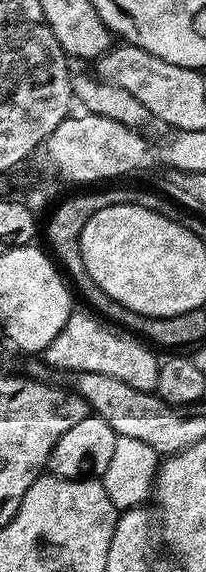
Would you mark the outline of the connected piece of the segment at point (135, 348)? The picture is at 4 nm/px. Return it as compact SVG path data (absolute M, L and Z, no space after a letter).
M71 310L64 329L56 333L56 341L52 341L52 345L46 347L45 366L50 369L55 367L59 373L68 371L104 373L104 377L116 377L116 381L124 381L124 385L132 385L132 389L157 392L160 381L159 356L154 356L155 352L145 342L129 334L119 333L113 326L100 321L97 314L86 311Z

